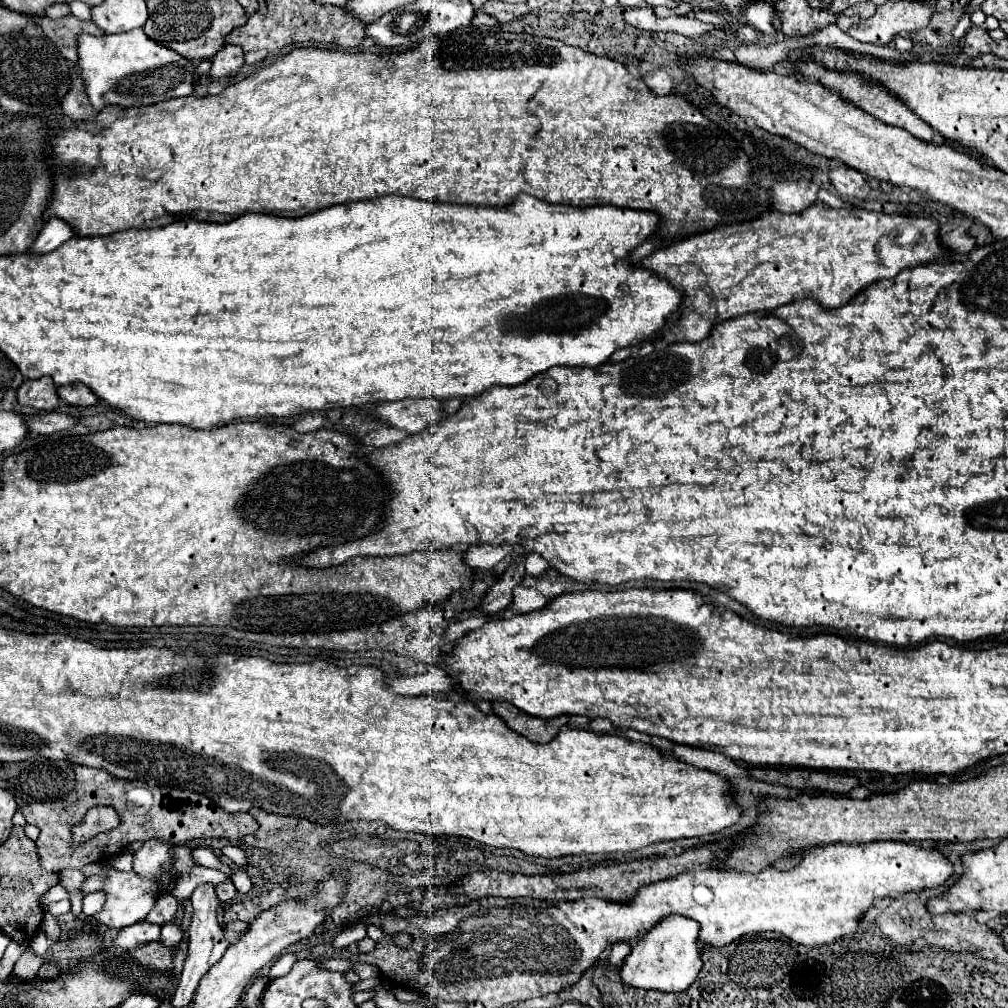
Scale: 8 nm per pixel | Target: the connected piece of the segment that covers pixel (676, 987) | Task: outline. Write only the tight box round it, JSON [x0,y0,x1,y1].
[620,917,702,991]

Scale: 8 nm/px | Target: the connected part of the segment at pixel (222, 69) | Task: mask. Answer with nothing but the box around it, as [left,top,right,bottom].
[210,45,244,79]

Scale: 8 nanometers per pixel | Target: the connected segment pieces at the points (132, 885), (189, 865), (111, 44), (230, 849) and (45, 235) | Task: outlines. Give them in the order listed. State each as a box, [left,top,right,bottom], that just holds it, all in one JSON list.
[[82,861,162,929],[170,845,198,877],[78,29,194,111],[222,845,256,873],[30,219,74,255]]

